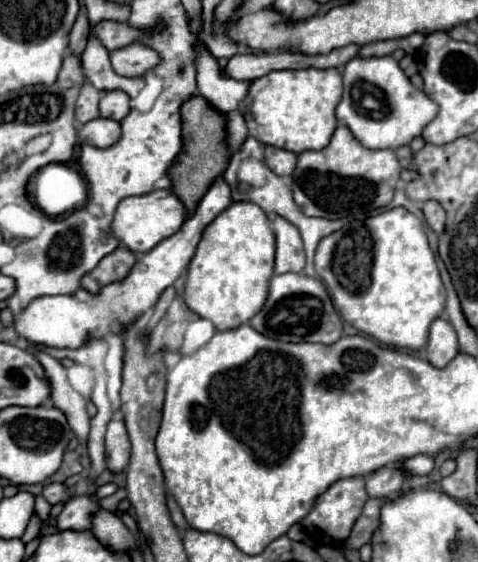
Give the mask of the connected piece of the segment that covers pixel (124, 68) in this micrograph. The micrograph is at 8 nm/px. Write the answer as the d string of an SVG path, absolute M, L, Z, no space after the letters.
M134 42L126 48L114 50L110 54L110 60L116 74L126 78L140 78L162 62L160 54L142 42Z

